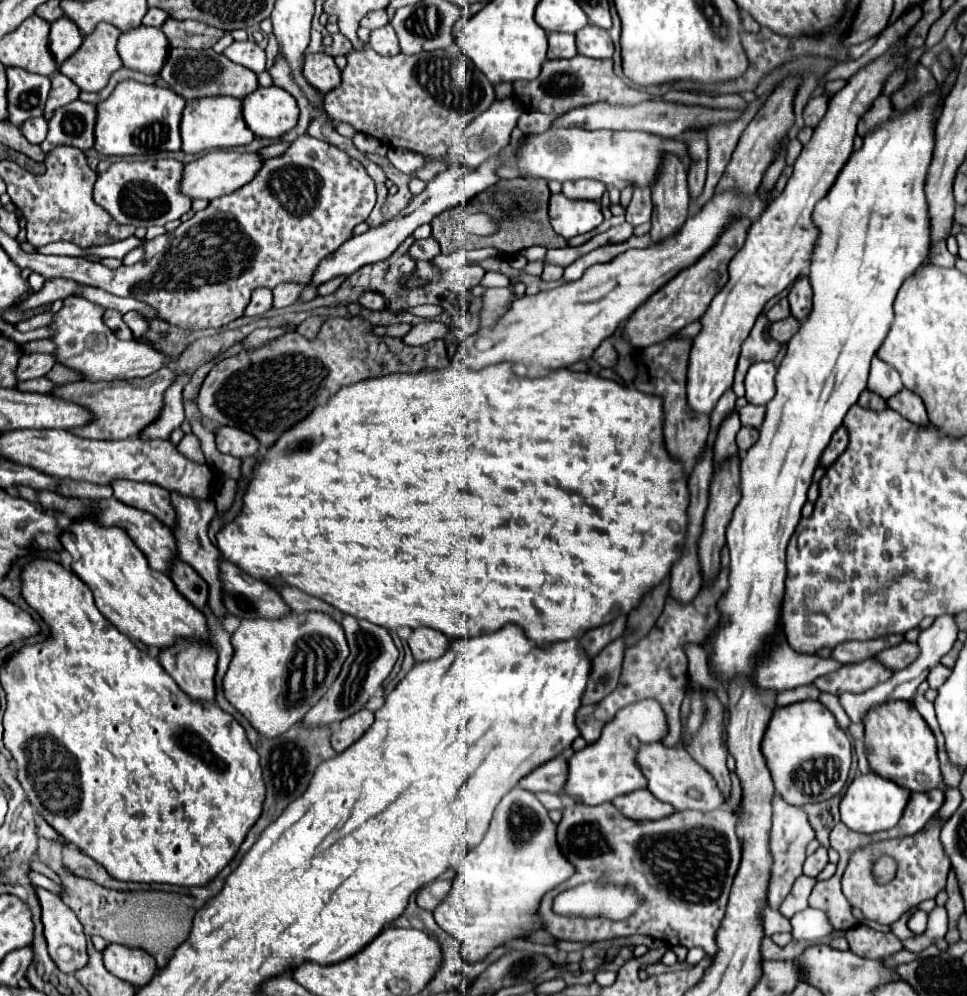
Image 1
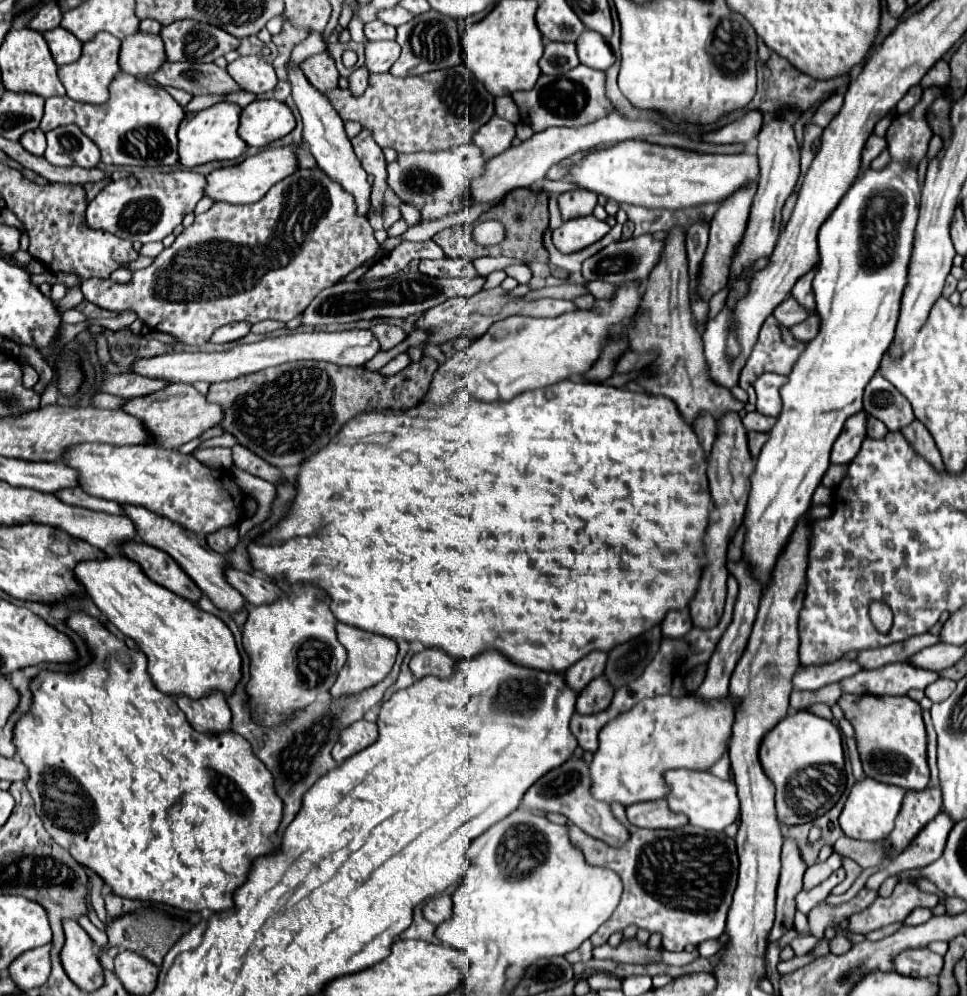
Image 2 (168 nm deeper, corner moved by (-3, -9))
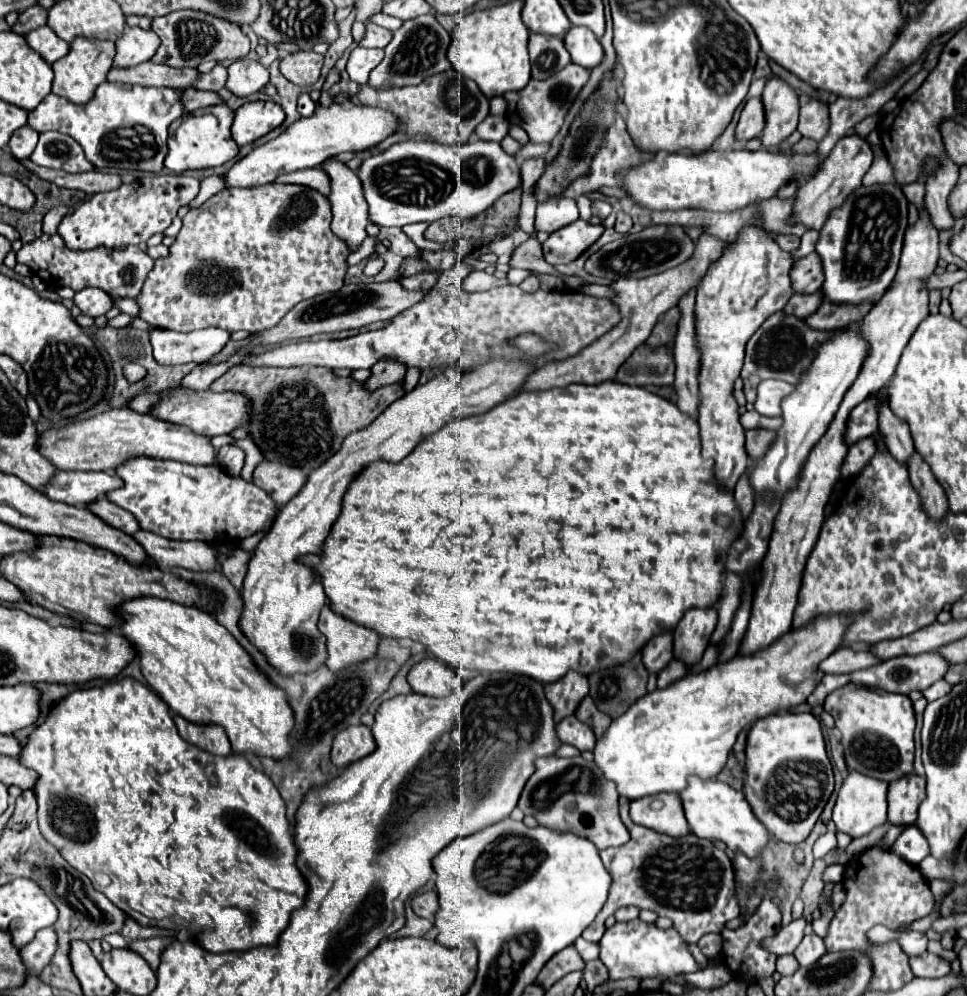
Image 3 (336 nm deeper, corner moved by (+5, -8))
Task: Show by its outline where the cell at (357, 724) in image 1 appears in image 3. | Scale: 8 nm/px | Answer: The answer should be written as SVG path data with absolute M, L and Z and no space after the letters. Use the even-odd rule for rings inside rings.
M363 724L349 726L335 736L331 748L331 762L337 768L345 768L347 764L371 754L373 750L375 750L375 742L373 742L371 728Z

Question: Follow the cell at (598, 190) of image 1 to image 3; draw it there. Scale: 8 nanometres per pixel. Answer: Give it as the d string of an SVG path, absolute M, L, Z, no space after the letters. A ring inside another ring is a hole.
M551 198L537 206L535 228L551 234L551 232L575 222L577 218L579 218L579 210L577 210L575 198L559 198L559 200Z

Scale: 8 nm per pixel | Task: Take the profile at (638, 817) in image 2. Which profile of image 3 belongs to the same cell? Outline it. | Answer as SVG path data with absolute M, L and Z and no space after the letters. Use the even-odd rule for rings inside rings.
M653 794L631 802L631 820L639 826L653 828L669 836L685 836L689 832L679 794Z

